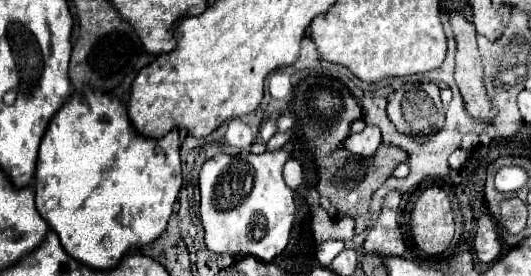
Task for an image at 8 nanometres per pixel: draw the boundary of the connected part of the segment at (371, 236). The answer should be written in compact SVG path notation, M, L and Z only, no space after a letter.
M392 190L390 194L386 194L378 220L370 228L370 232L364 240L362 248L366 254L404 256L406 246L404 246L402 230L400 230L400 222L398 222L400 198L402 198L402 192L398 192L398 190Z

